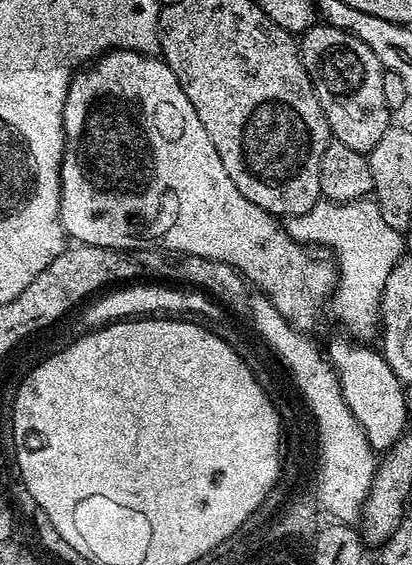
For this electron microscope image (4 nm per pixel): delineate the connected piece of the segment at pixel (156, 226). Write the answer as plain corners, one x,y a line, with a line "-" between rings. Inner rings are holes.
115,48
99,56
85,70
75,71
70,77
70,85
64,98
62,129
66,135
66,145
62,151
60,170
60,222
71,241
119,250
161,248
171,252
200,254
200,258
212,258
216,262
224,262
237,268
253,287
254,284
258,287
257,291
261,295
274,304
288,324
293,324
297,329
310,330
308,328
317,322
318,315
322,312
322,303
331,299
334,285
338,282
338,265
330,249
307,246
299,240
293,240
280,223
279,217
271,216
260,206
256,206
256,202
248,202
248,198
244,198
244,194
236,190
236,182
228,178
228,170
224,170
224,162
220,162
220,154
216,154
216,146
212,146
212,138
208,138
208,130
204,130
200,114
196,114
192,102
188,102
188,94
184,94
176,74
172,74
165,60
154,54
133,52
130,48

